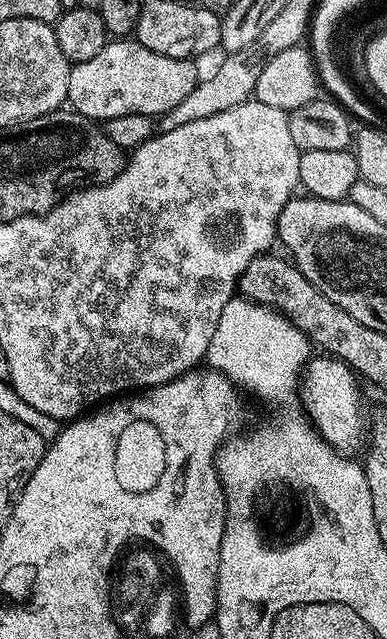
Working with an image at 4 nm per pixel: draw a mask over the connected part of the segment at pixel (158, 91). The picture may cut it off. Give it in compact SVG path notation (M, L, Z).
M117 37L106 42L105 47L99 49L99 53L95 53L95 57L91 57L91 61L74 63L70 66L67 81L67 103L78 115L94 121L123 117L123 113L143 113L150 117L160 117L171 109L175 109L175 105L179 105L179 101L183 101L183 97L187 97L187 93L191 93L191 89L195 89L195 85L199 81L199 74L197 75L193 65L187 59L176 59L159 53L151 53L151 49L147 49L142 43L137 42L136 38Z

